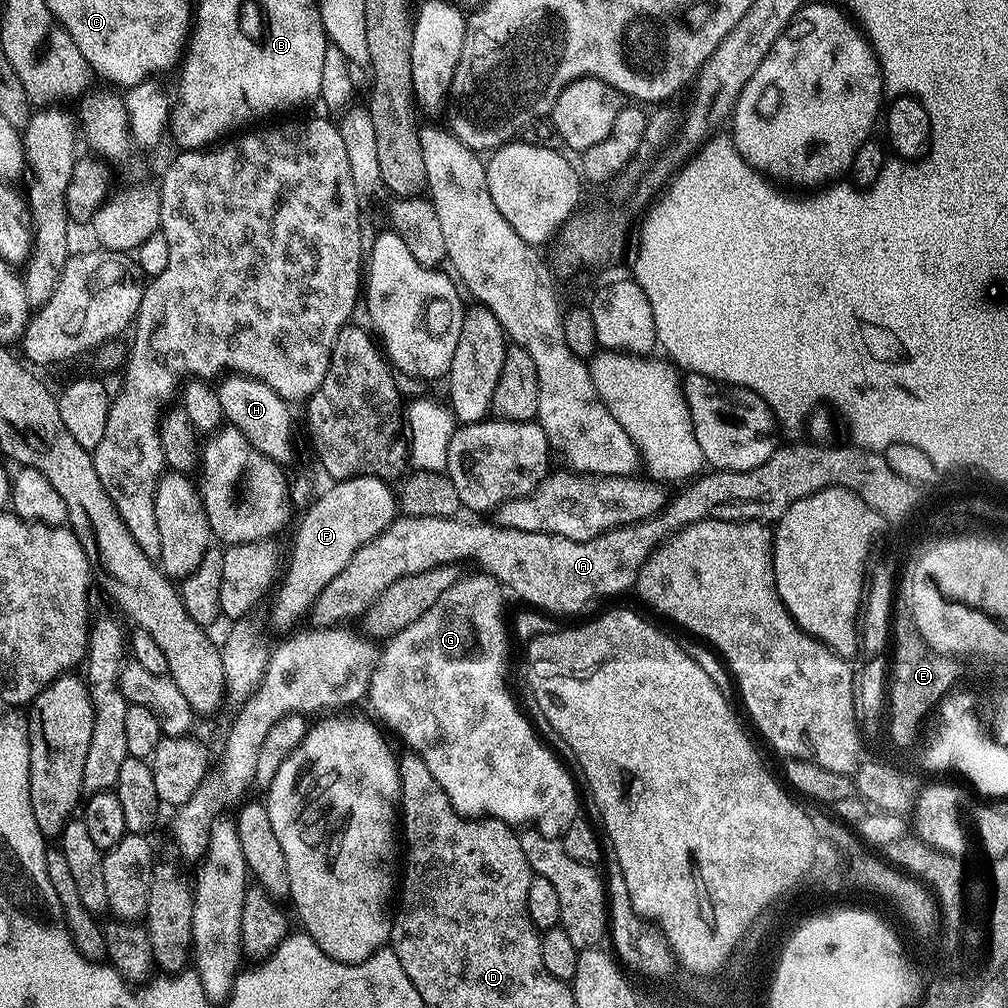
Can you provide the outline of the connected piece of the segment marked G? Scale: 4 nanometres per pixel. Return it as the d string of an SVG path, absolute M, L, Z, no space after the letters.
M475 575L457 578L413 624L385 643L388 645L379 653L366 700L376 711L375 719L392 731L409 753L420 756L458 815L534 826L544 836L559 838L570 822L578 819L578 786L556 761L555 752L537 736L531 719L520 713L508 689L510 628L506 620L504 624L505 589L490 575Z

